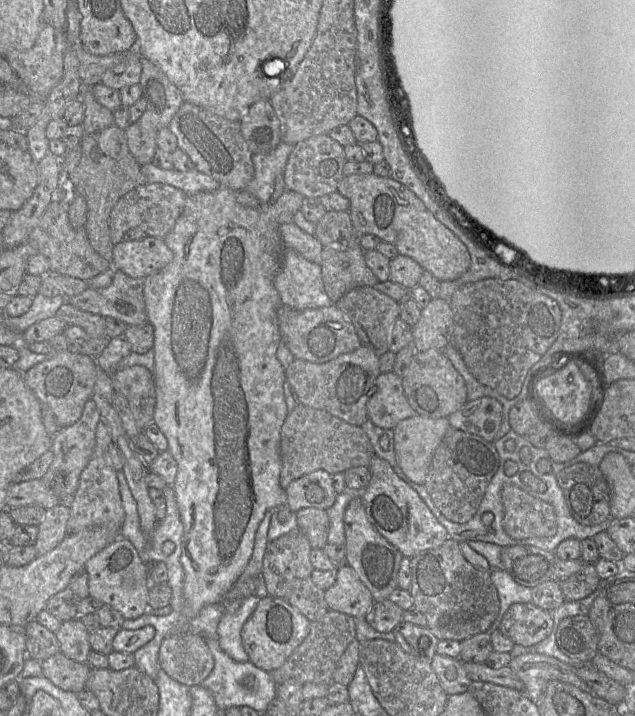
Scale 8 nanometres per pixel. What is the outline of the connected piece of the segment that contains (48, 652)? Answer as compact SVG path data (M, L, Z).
M37 620L27 624L24 634L29 658L42 662L57 653L61 653L56 634L41 625Z

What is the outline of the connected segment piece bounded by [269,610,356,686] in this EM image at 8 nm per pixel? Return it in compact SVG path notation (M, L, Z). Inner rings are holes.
M329 610L321 619L310 623L308 635L293 651L284 664L269 672L278 686L288 680L301 684L322 683L330 685L337 664L347 646L355 639L355 620L353 617Z

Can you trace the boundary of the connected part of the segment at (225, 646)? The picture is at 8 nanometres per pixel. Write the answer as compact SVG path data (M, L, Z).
M251 596L221 603L223 614L217 627L217 640L221 650L236 662L249 659L242 645L241 629L256 609L259 599L258 596Z

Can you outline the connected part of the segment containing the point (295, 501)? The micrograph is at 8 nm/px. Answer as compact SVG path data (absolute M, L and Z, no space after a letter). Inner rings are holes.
M316 470L290 482L285 488L286 505L292 512L303 508L330 508L336 494L331 475L325 470Z

